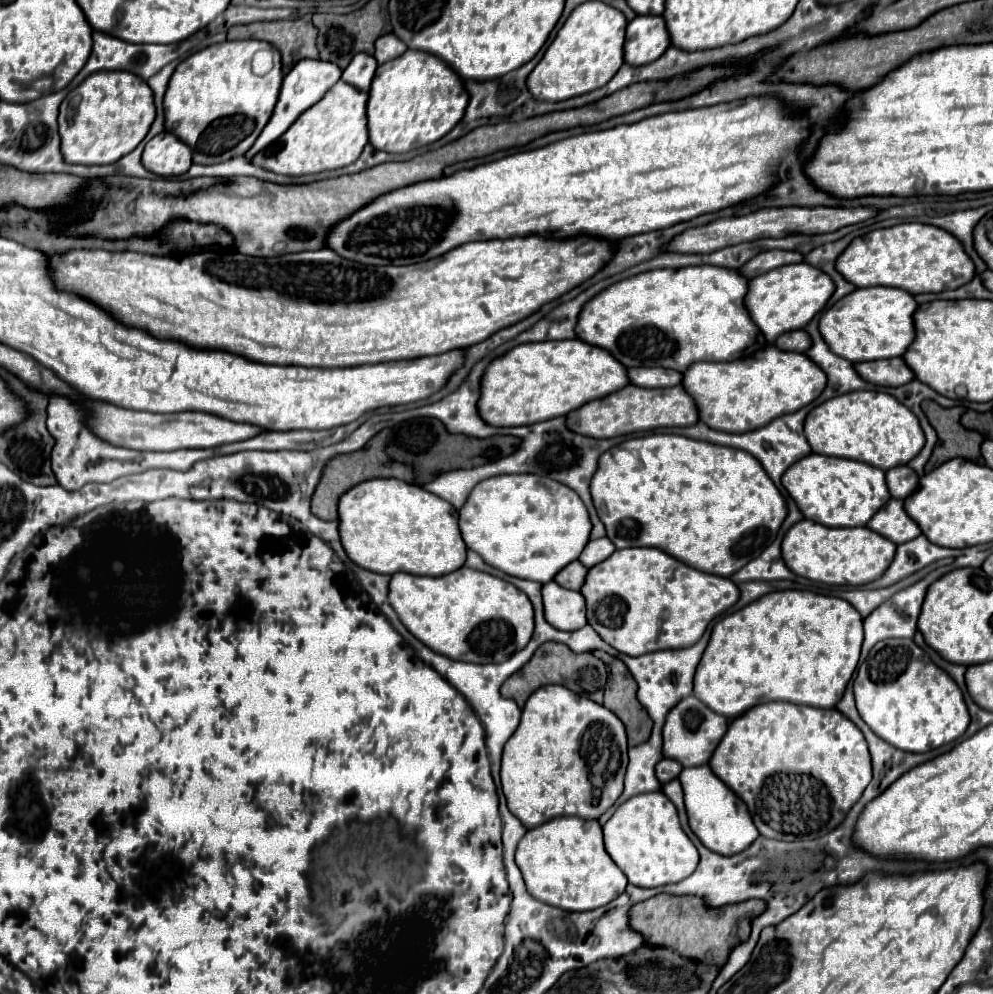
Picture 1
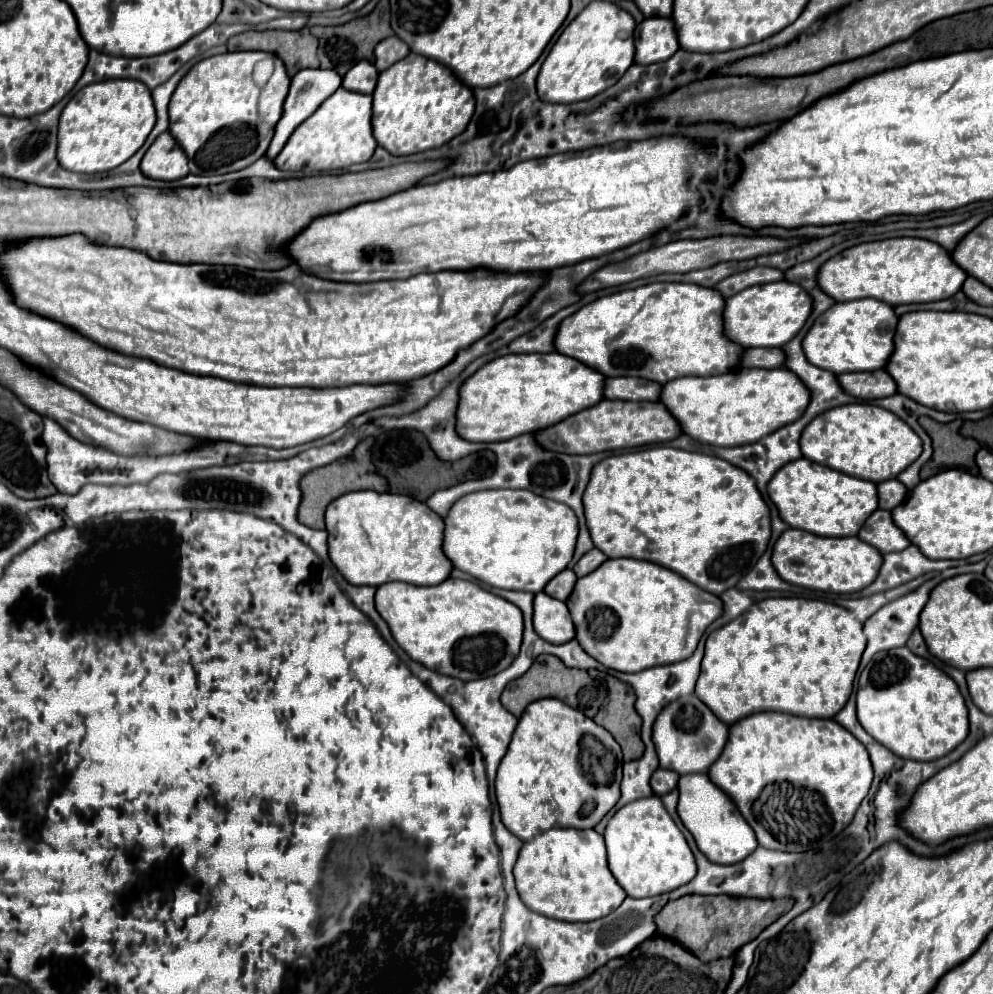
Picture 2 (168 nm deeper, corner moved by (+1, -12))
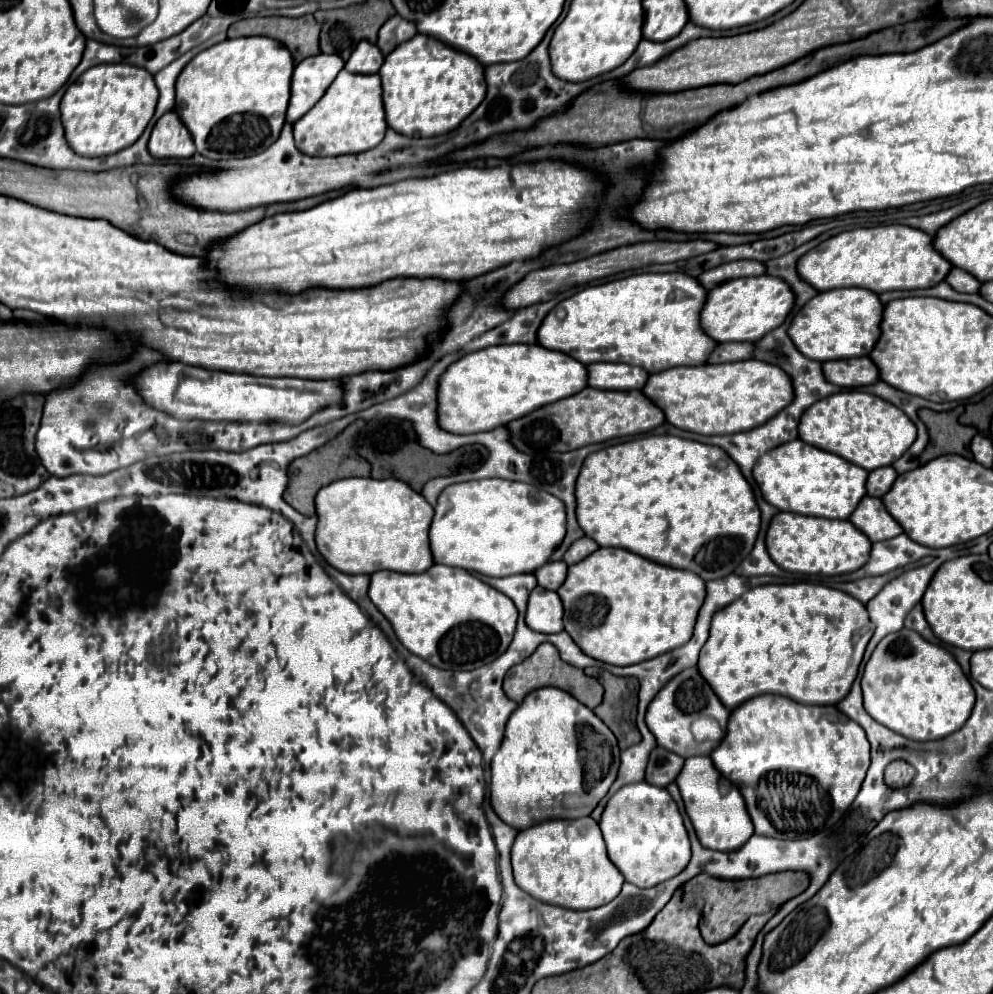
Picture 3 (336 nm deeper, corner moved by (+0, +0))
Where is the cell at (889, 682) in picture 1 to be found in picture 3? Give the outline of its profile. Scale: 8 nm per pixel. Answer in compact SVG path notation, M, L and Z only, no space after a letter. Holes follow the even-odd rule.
M911 629L889 633L879 641L865 665L861 687L865 711L875 721L917 741L941 739L961 729L975 703L973 685L957 659Z

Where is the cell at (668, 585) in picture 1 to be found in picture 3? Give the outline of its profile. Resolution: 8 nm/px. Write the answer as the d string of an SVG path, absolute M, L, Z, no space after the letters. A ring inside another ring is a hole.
M599 547L589 559L567 569L567 579L557 589L557 595L563 601L565 631L573 637L577 647L597 661L627 667L687 643L693 635L697 611L705 601L705 581L691 571L657 565L619 547Z

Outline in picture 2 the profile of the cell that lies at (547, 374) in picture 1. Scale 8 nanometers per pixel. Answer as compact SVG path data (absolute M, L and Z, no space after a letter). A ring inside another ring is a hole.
M562 353L504 355L480 367L460 387L456 429L466 441L508 441L524 433L552 427L566 417L604 399L606 377Z

